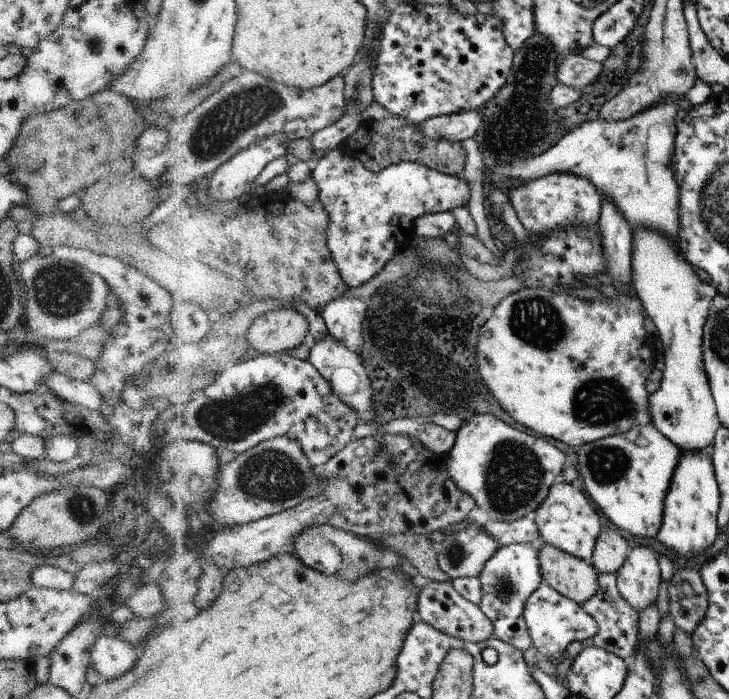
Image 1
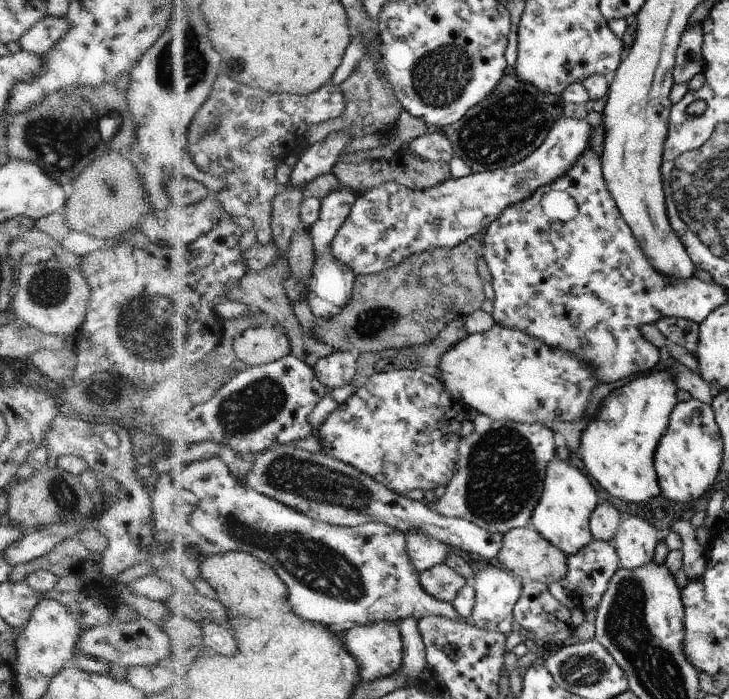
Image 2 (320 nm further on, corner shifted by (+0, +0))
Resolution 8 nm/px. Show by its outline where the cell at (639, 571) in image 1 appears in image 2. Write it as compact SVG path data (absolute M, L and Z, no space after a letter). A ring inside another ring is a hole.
M623 516L609 540L616 549L619 564L624 569L648 565L658 544L656 528L640 516Z

